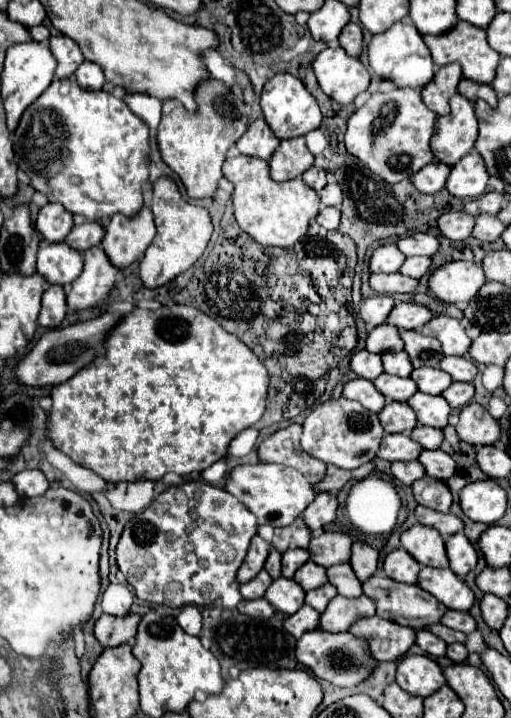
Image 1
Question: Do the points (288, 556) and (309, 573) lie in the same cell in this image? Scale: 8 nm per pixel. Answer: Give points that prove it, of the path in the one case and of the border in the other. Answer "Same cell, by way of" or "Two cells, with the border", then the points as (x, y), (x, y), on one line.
Two cells, with the border (293, 578), (295, 576), (295, 573), (297, 572), (297, 569), (299, 569), (299, 567), (302, 567), (308, 560), (310, 560)

